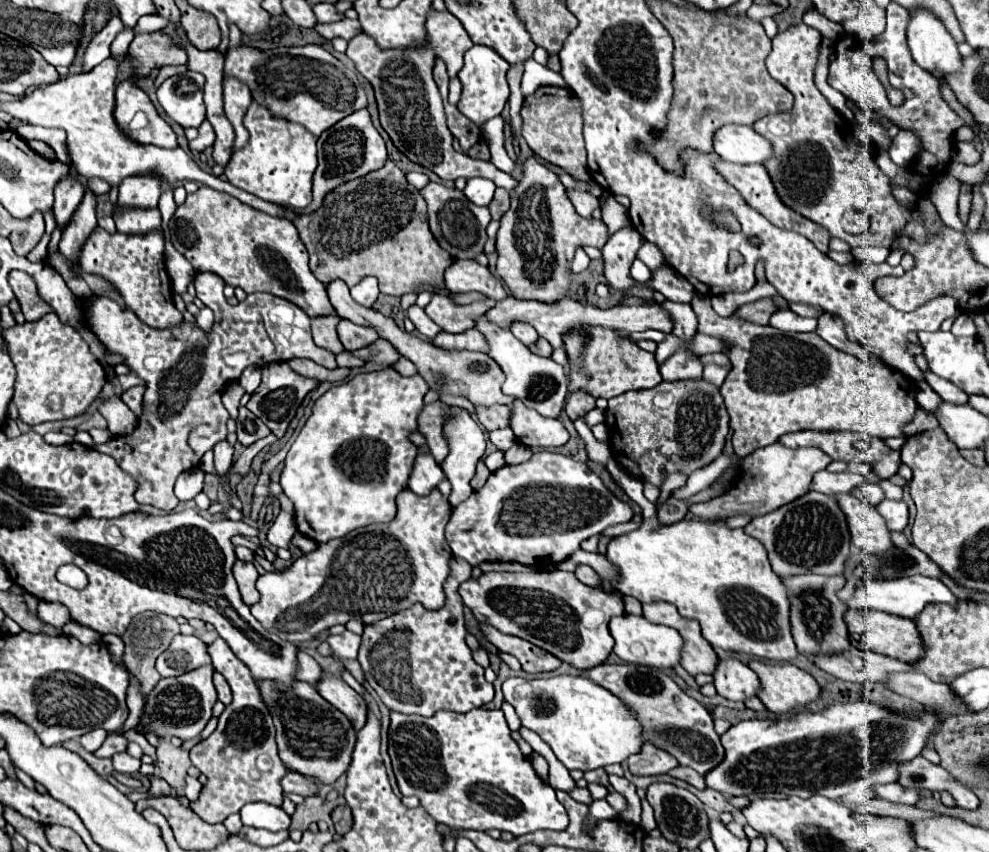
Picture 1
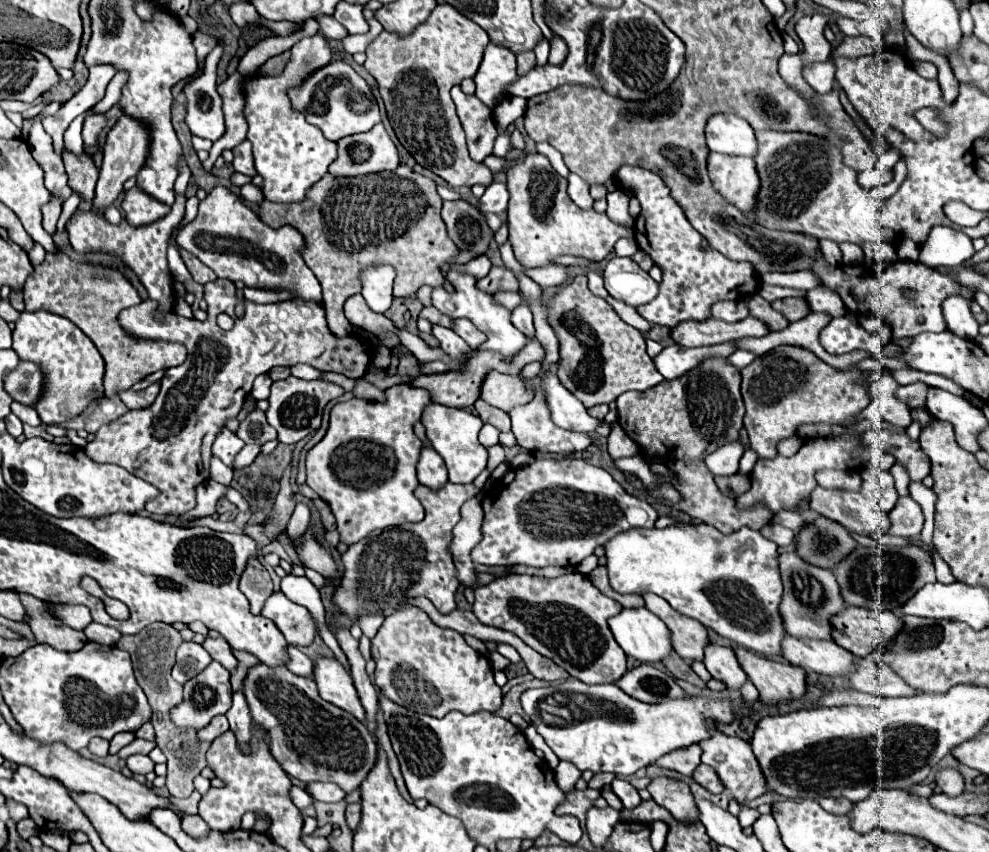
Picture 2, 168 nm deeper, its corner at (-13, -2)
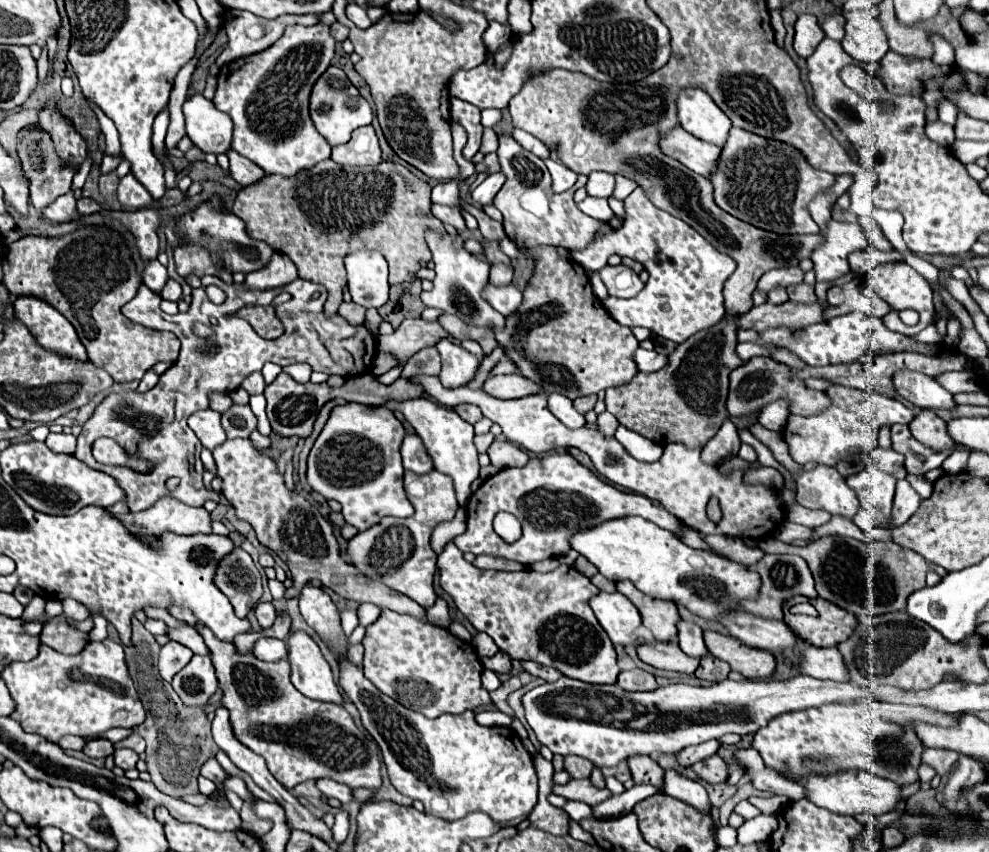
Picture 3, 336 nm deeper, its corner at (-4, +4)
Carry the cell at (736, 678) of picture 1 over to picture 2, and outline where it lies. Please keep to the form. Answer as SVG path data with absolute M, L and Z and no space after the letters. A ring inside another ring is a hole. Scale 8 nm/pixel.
M706 644L704 648L704 666L712 674L712 678L722 680L728 688L740 688L748 678L746 672L740 668L736 654L730 648Z

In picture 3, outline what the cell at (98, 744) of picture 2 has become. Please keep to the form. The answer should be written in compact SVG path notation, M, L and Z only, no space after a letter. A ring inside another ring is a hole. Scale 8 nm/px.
M65 736L65 738L61 738L61 742L59 742L59 746L61 746L63 750L67 750L67 748L71 748L71 750L81 750L85 744L87 744L87 740L81 738L81 736Z

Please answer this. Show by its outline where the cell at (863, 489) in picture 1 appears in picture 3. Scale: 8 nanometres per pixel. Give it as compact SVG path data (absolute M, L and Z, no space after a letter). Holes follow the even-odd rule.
M867 466L865 470L849 476L847 482L861 500L861 512L853 518L853 522L865 532L883 526L883 520L891 514L897 480L875 466Z

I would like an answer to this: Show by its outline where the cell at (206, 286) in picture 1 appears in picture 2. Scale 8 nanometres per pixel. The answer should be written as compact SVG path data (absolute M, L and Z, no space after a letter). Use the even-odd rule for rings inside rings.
M220 278L214 282L208 282L204 286L204 300L208 304L208 310L206 310L208 318L204 322L198 322L194 318L188 320L188 318L182 318L174 312L170 316L166 316L166 320L158 320L154 316L154 300L144 300L138 306L132 306L132 308L126 308L120 312L118 318L120 318L120 324L124 330L128 330L140 338L180 342L188 348L188 358L184 364L166 370L166 376L160 382L162 384L160 394L152 406L148 406L144 410L128 410L118 420L100 426L100 430L96 432L96 438L84 446L84 452L86 452L86 456L90 456L90 460L94 460L98 464L118 464L118 466L126 468L130 474L134 474L134 476L138 476L158 488L160 494L146 502L146 510L150 514L170 514L170 512L184 514L196 506L194 488L208 480L208 472L206 472L202 458L200 458L202 438L212 428L216 428L216 426L220 428L222 422L226 422L228 418L238 416L238 412L244 404L244 398L252 390L252 382L256 376L270 372L274 366L288 366L290 368L294 364L308 364L320 372L338 372L348 378L360 378L370 364L368 348L364 348L364 344L360 340L344 338L344 340L348 340L348 344L344 344L344 346L348 346L348 348L344 348L344 358L336 352L338 348L332 346L330 340L338 340L338 338L334 334L330 334L330 330L328 330L322 304L318 304L318 310L312 316L304 316L300 306L294 300L278 302L278 304L246 302L244 304L244 310L246 310L244 318L236 318L234 316L236 288L232 282L226 282ZM220 312L234 318L232 330L224 332L218 328L216 316Z

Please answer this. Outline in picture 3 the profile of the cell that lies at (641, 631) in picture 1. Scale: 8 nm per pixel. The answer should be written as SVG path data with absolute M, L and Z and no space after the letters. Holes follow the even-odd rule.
M599 592L589 602L589 606L593 608L599 624L609 634L613 644L627 646L637 642L635 630L641 626L641 614L629 598L625 598L619 592Z

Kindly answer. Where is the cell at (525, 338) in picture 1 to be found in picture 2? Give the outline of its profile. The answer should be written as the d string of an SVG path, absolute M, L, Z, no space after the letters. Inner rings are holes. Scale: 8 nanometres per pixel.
M518 304L512 310L512 324L526 336L534 336L534 324L532 324L532 312L528 308L528 304Z

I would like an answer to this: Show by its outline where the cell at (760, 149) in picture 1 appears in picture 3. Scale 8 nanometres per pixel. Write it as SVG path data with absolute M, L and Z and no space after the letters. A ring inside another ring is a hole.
M701 88L681 90L677 98L677 112L681 126L699 140L715 146L723 146L727 142L733 124Z

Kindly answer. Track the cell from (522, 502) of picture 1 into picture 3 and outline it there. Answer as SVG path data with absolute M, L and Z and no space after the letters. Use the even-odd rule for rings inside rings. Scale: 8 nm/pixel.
M547 454L529 458L521 468L503 468L487 478L481 488L471 494L471 508L467 504L467 530L455 538L455 544L463 552L473 552L475 556L489 554L531 566L545 558L565 556L571 550L569 538L573 534L625 516L641 516L675 532L675 536L681 536L681 520L669 514L663 506L641 494L625 492L607 484L593 470L581 466L571 454ZM501 510L515 514L523 526L521 538L513 544L507 544L493 530L493 518Z

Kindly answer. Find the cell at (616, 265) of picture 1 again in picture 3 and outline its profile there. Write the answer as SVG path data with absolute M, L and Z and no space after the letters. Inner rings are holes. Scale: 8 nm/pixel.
M605 264L601 270L597 270L597 274L601 276L611 296L633 298L641 292L641 278L629 266Z

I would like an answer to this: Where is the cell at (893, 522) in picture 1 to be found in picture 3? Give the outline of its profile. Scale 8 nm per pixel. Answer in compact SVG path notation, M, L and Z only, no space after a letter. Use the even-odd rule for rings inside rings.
M899 480L897 482L897 490L895 490L895 500L893 500L893 510L889 516L889 528L897 528L901 524L905 524L913 512L919 508L919 494L909 486L907 480Z

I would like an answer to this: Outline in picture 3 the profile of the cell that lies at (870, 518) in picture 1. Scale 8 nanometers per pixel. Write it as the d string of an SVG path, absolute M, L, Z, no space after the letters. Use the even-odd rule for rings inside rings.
M821 464L797 476L797 502L805 508L825 510L849 520L861 510L861 502L845 478L833 466Z

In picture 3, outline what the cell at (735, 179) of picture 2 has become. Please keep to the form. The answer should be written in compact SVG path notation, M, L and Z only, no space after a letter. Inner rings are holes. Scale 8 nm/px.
M675 128L667 136L663 136L661 148L665 150L665 154L681 160L689 170L707 178L715 174L719 158L721 158L719 146L701 142L699 138L685 132L683 128Z

